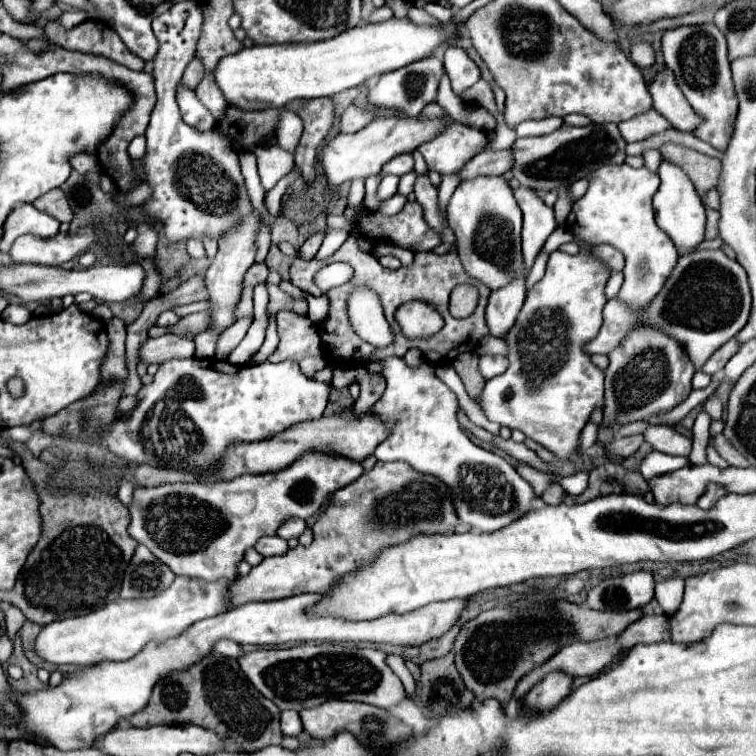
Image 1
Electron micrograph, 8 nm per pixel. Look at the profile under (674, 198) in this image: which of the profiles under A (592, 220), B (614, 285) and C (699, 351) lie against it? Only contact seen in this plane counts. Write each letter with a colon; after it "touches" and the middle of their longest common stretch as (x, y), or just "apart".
A: touches (655, 220)
B: apart
C: touches (690, 251)

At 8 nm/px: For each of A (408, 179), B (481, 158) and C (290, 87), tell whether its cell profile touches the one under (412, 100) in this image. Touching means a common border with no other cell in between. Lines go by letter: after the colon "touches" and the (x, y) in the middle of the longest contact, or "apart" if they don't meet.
A: apart
B: apart
C: touches (403, 66)

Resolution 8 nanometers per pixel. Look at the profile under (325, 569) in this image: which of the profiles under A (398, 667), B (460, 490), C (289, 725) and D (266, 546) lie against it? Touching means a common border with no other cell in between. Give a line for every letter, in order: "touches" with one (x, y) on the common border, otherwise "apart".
A: apart
B: touches (429, 475)
C: apart
D: touches (277, 555)

